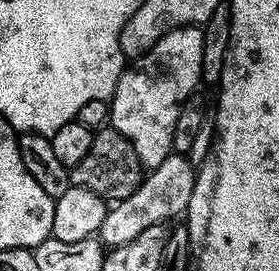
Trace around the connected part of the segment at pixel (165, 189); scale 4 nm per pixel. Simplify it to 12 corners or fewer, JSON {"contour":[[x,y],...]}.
{"contour":[[171,153],[109,208],[105,246],[187,214],[197,166]]}

